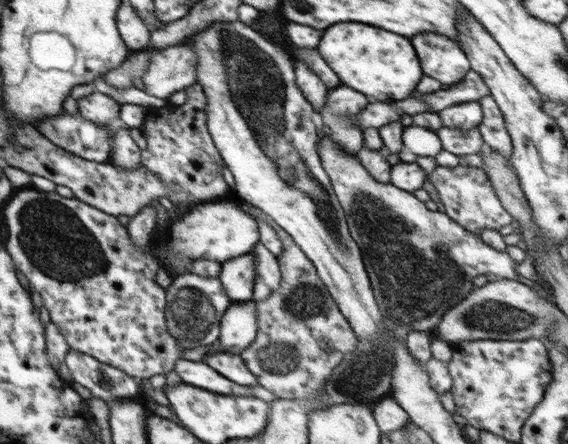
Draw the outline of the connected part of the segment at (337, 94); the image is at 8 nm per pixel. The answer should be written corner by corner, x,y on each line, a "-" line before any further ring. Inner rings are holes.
345,84
329,90
326,96
326,111
320,116
320,132
329,134
328,138
344,152
356,155
365,145
362,138
363,130
360,130
353,118
364,111
370,102
364,94
352,90

